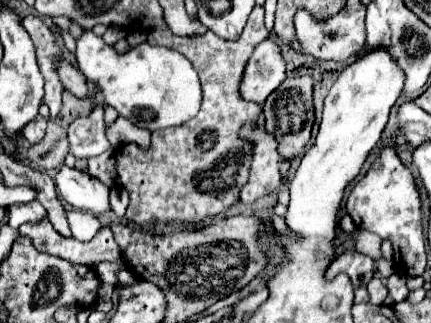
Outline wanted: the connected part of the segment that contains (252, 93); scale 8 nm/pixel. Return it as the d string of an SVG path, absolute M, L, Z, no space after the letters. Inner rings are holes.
M266 38L256 46L246 64L240 82L240 96L262 106L264 100L284 82L284 78L286 64L282 58L282 48L276 44L276 40Z

